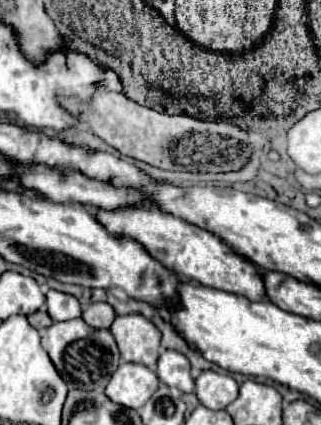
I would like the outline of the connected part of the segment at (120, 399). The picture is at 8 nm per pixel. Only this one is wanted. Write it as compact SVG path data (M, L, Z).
M122 363L112 375L106 395L128 409L142 407L158 389L158 375L140 363Z

